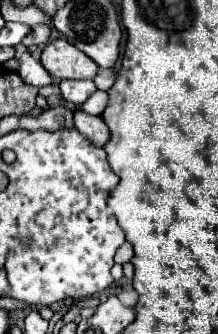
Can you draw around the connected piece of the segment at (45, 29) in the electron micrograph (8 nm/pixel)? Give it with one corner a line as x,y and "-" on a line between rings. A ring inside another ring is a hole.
37,24
37,26
33,26
31,32
25,36
23,44
25,44
25,46
31,46
31,44
43,46
43,44
49,40
49,34
51,34
51,26
47,26
47,24

